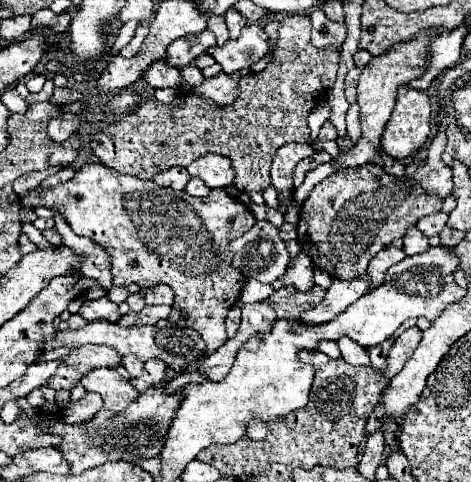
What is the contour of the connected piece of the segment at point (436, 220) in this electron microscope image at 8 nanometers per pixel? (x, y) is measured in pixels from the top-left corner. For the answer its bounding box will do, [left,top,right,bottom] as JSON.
[417,212,447,238]

